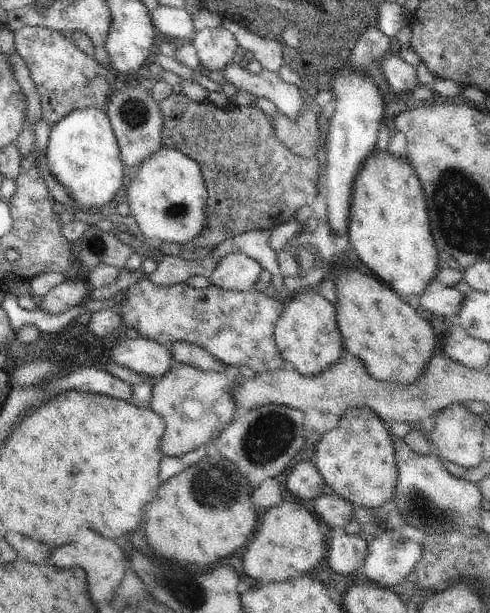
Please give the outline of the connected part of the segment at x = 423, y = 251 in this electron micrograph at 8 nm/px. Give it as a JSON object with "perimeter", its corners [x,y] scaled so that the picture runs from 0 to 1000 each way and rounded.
{"perimeter":[[[763,243],[757,254],[743,259],[718,300],[710,357],[708,383],[718,406],[735,426],[814,483],[861,481],[869,467],[892,452],[898,409],[878,380],[878,357],[859,295],[833,256],[808,258],[796,248]]]}

